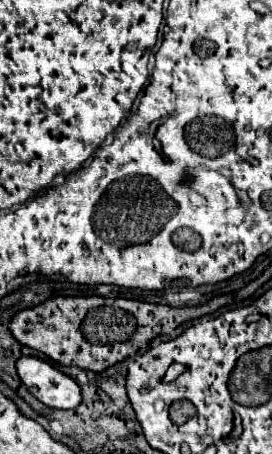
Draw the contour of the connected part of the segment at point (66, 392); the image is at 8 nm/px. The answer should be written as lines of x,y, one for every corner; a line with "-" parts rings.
20,357
16,369
30,393
52,409
74,409
82,401
80,385
40,357

